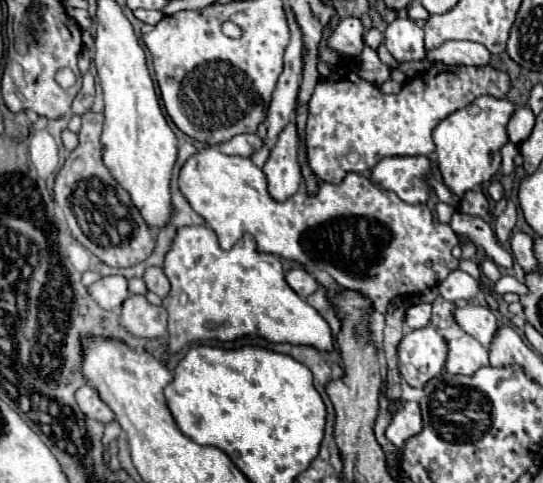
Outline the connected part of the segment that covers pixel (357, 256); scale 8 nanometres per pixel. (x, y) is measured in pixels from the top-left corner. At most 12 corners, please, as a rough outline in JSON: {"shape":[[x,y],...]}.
{"shape":[[216,146],[180,190],[230,250],[310,264],[386,314],[458,260],[448,224],[366,176],[276,202]]}

